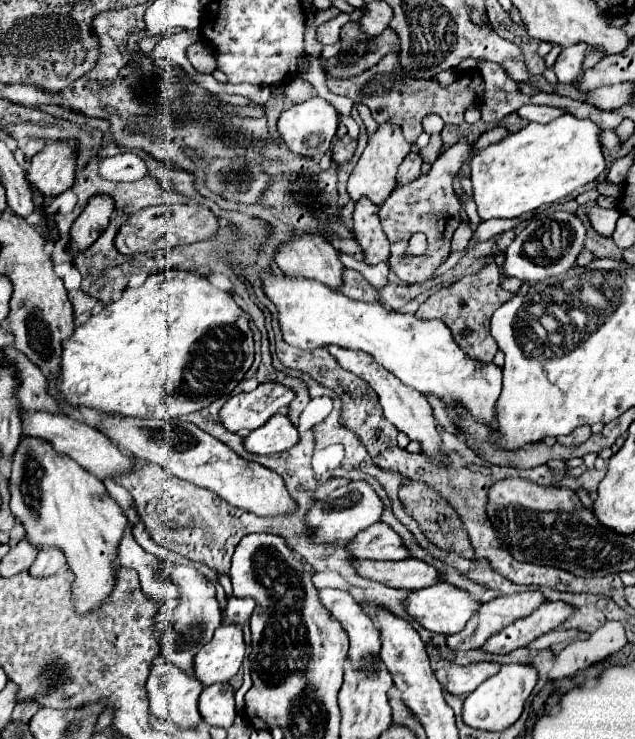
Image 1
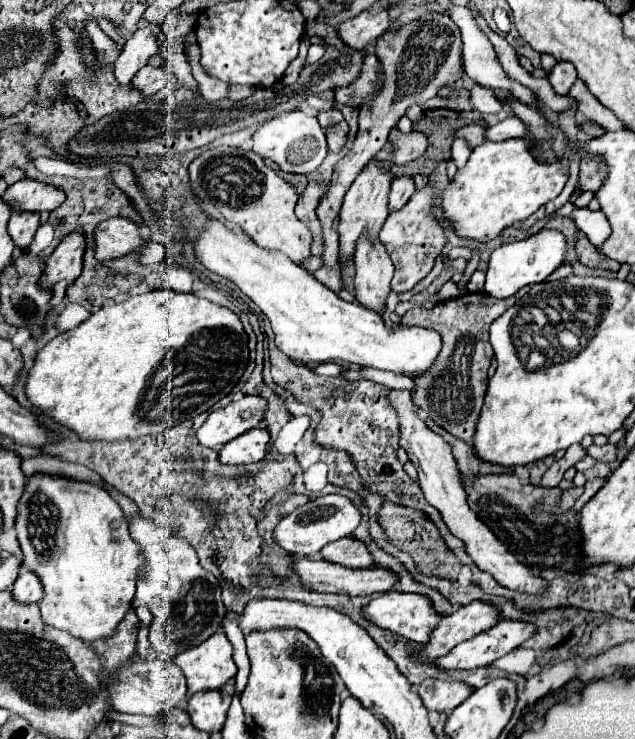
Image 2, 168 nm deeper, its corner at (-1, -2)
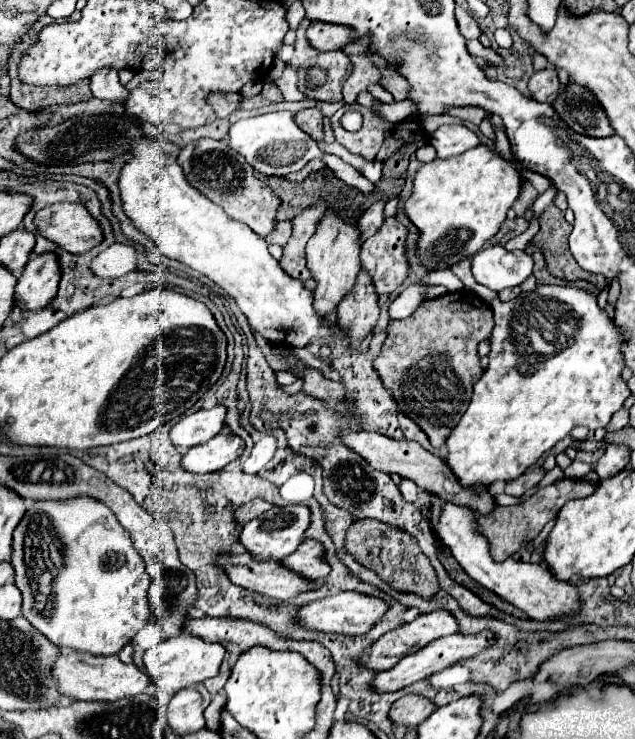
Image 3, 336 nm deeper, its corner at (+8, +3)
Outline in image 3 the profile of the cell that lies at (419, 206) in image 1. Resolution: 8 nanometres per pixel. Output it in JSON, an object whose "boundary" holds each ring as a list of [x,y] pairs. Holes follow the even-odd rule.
{"boundary":[[[387,218],[383,226],[361,246],[361,270],[373,278],[377,294],[395,292],[407,278],[409,264],[405,256],[407,230],[395,220]]]}

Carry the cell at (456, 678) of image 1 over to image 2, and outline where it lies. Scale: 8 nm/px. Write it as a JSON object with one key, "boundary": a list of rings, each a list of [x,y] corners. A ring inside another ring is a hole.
{"boundary":[[[434,677],[424,679],[418,687],[418,695],[430,711],[452,711],[456,705],[466,701],[472,691],[474,687],[464,681],[446,681]]]}

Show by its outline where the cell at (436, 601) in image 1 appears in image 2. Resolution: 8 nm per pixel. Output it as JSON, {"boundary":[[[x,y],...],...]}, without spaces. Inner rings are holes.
{"boundary":[[[388,591],[388,593],[372,599],[364,607],[364,615],[378,627],[390,629],[416,643],[426,643],[430,639],[430,629],[434,629],[434,625],[438,625],[438,621],[442,621],[442,617],[444,617],[440,611],[434,609],[434,603],[426,595],[398,593],[398,591]]]}

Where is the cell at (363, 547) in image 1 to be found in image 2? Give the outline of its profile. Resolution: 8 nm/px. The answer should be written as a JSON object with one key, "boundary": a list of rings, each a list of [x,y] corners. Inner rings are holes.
{"boundary":[[[342,537],[334,543],[328,543],[320,551],[320,555],[326,561],[346,565],[346,567],[372,567],[374,565],[374,557],[370,555],[370,549],[366,547],[364,541],[356,537]]]}

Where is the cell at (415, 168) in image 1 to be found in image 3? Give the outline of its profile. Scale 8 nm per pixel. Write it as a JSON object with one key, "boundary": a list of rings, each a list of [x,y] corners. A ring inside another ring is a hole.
{"boundary":[[[375,202],[359,218],[357,228],[359,228],[359,240],[361,242],[365,242],[365,238],[373,236],[373,232],[377,232],[377,228],[381,228],[381,224],[383,224],[383,206],[385,206],[385,202]]]}

